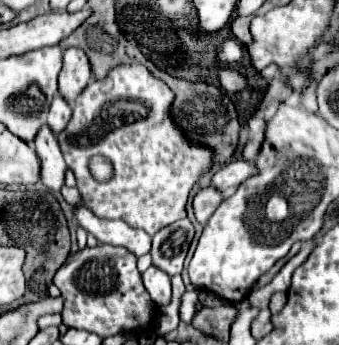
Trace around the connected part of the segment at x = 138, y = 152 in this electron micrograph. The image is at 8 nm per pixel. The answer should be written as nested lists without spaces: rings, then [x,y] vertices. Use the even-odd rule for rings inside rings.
[[[68,47],[58,79],[58,93],[74,105],[70,123],[58,133],[64,161],[76,175],[84,205],[94,215],[122,219],[134,229],[156,235],[162,227],[186,217],[188,195],[198,179],[212,169],[214,149],[186,137],[172,117],[174,93],[144,65],[116,65],[104,79],[88,83],[90,79],[92,69],[86,53],[78,47]],[[94,155],[112,159],[112,181],[98,183],[88,177],[88,159]]]

